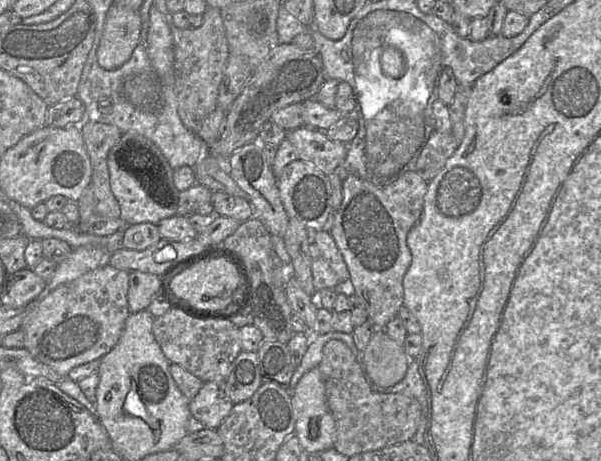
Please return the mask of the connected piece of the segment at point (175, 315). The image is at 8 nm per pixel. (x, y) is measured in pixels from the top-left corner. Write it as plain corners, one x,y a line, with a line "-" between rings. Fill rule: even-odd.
169,306
164,315
153,319
152,330
166,359
203,382
213,380
225,382
232,363
242,351
239,329
228,319
199,318

